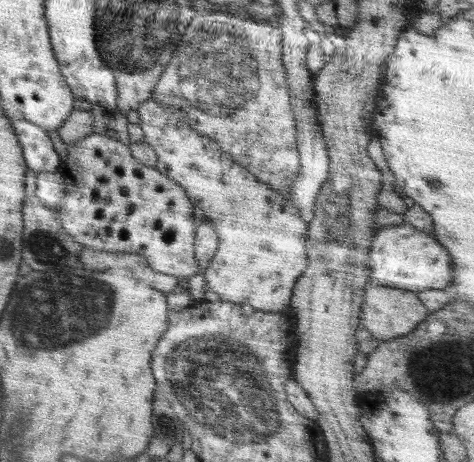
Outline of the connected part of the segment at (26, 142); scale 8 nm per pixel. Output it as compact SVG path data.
M8 111L8 116L14 133L20 141L27 168L37 174L58 172L61 162L48 131L23 120L19 114Z

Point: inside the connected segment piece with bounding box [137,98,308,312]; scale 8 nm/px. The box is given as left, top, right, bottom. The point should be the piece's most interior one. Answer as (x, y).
(262, 251)

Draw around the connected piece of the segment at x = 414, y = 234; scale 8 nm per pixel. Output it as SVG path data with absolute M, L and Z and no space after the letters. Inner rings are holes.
M408 223L388 226L379 229L376 233L369 250L370 272L372 272L368 274L370 286L384 284L415 292L422 304L432 313L451 302L442 288L450 286L454 280L452 257L442 244L434 240L432 233L420 231ZM428 288L438 288L438 290L428 290Z

